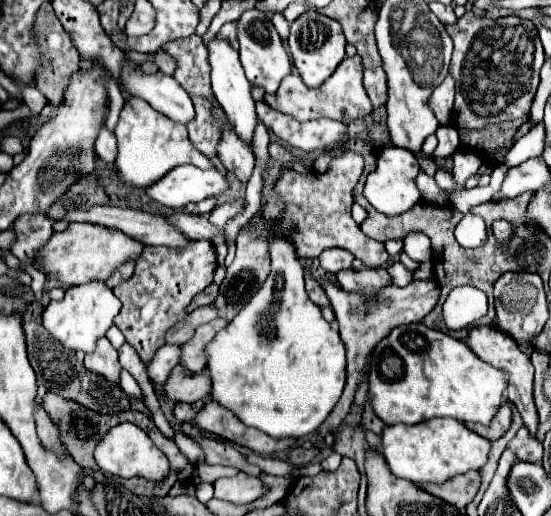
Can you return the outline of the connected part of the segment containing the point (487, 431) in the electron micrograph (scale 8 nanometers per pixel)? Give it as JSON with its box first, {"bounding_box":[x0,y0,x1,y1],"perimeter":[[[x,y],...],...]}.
{"bounding_box":[466,402,510,440],"perimeter":[[[504,402],[500,408],[498,408],[498,412],[496,412],[496,416],[492,418],[492,422],[488,424],[488,426],[482,426],[482,424],[474,424],[474,422],[466,422],[466,426],[472,430],[472,432],[476,432],[476,434],[480,434],[480,436],[484,436],[484,438],[488,438],[488,440],[496,440],[496,438],[500,438],[508,428],[510,428],[510,406]]]}

